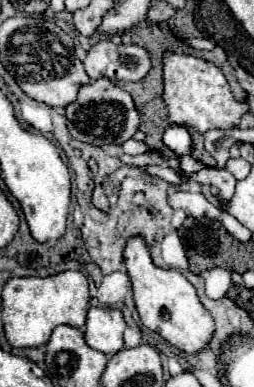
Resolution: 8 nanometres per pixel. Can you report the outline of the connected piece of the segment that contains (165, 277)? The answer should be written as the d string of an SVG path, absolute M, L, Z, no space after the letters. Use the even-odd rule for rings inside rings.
M131 236L125 244L125 266L133 286L133 300L139 312L139 318L145 328L161 334L175 348L197 354L211 340L211 332L215 330L213 318L209 310L199 302L199 296L193 284L177 270L163 270L153 264L149 256L149 248L143 236Z

